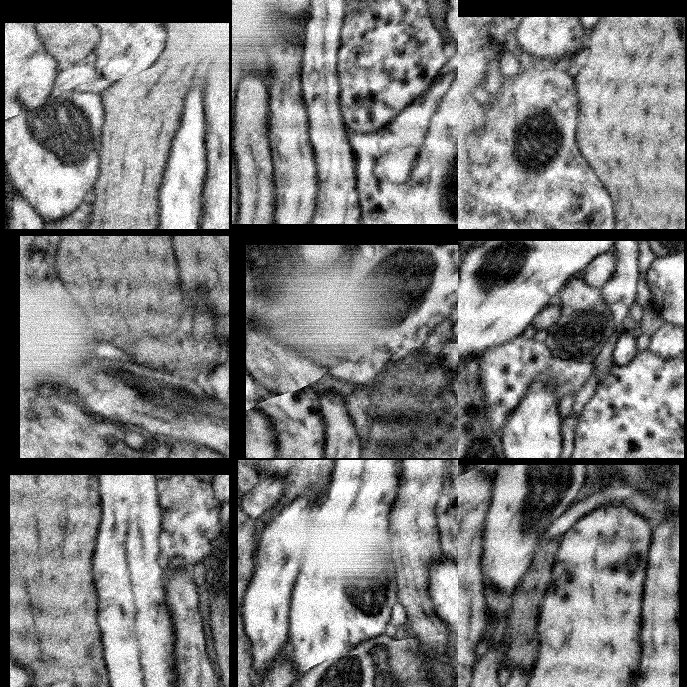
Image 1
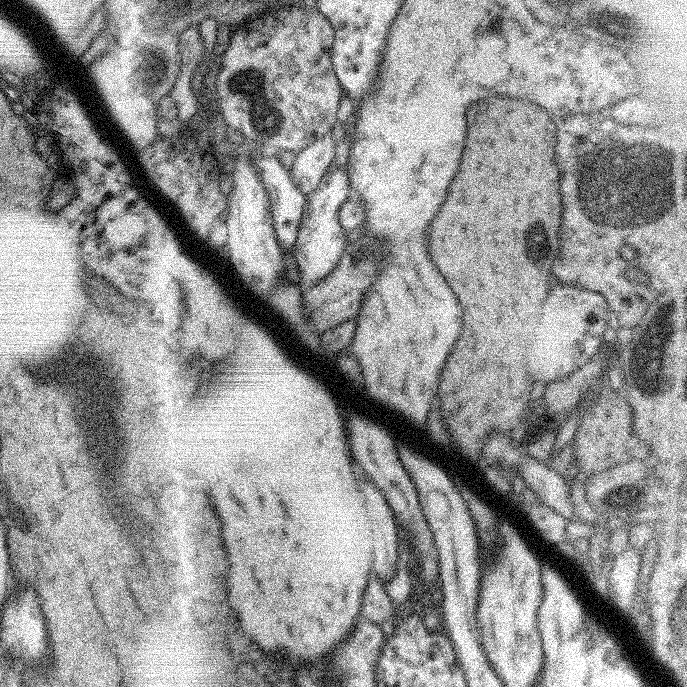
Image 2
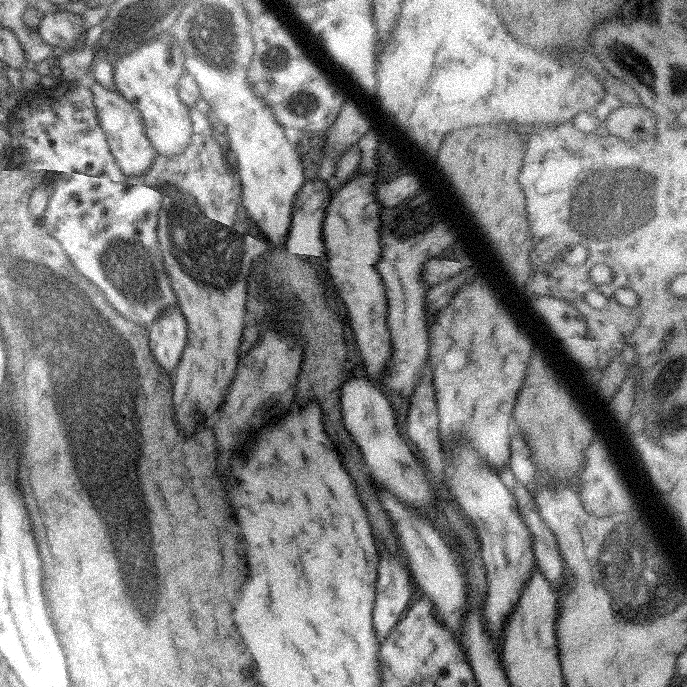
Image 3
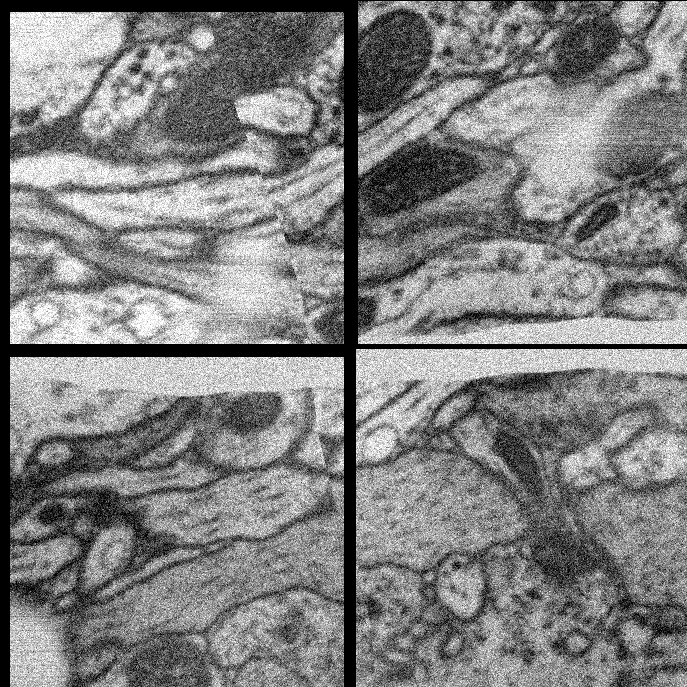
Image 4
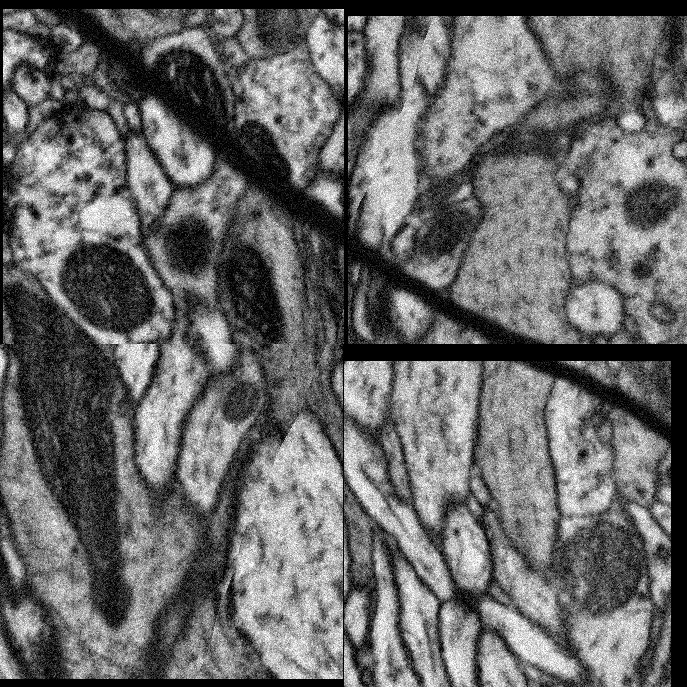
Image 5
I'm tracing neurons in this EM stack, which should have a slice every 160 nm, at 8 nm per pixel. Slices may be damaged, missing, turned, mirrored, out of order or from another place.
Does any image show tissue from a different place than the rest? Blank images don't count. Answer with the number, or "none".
none

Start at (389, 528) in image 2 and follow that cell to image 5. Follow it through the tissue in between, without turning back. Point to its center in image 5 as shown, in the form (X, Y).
(357, 612)

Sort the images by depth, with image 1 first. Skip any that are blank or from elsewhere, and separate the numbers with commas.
1, 4, 5, 3, 2

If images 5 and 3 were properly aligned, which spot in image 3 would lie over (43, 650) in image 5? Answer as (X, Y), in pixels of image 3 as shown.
(71, 646)

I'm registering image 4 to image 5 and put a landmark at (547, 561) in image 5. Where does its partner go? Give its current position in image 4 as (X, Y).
(156, 619)

